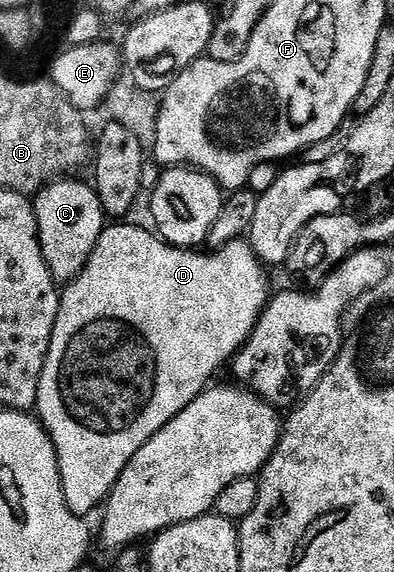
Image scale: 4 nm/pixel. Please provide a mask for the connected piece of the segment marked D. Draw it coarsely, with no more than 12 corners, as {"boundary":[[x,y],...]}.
{"boundary":[[106,225],[36,417],[84,519],[253,334],[245,240]]}

